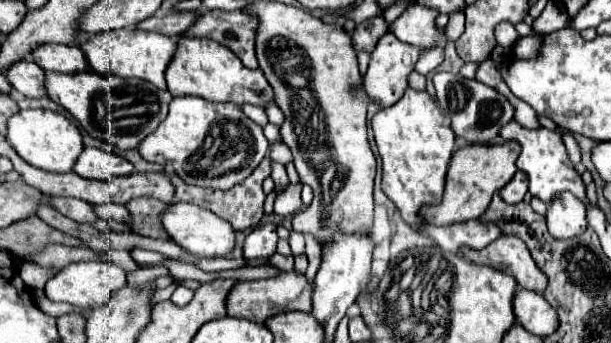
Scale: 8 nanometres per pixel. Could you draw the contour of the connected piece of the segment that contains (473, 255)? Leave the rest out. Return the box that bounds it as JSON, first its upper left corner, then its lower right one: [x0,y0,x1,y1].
[463,236,547,292]

